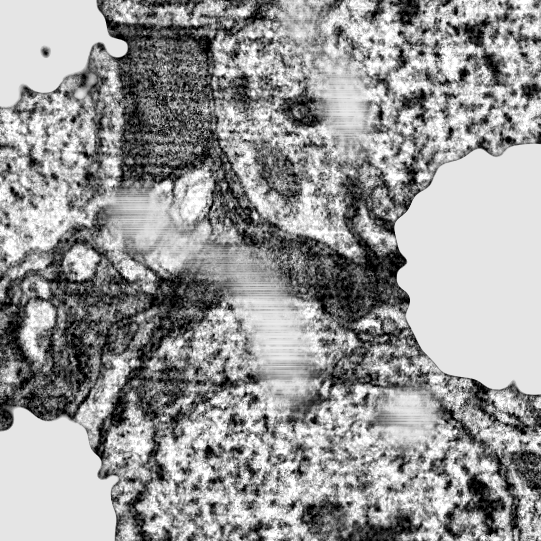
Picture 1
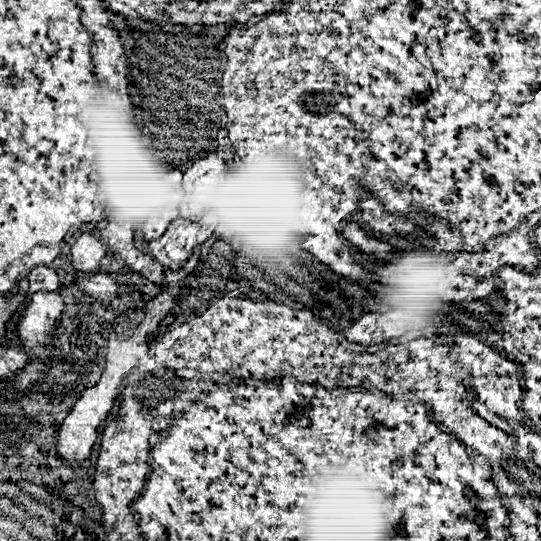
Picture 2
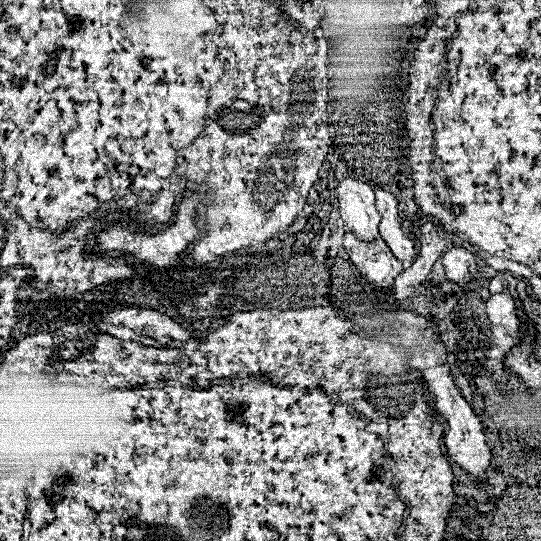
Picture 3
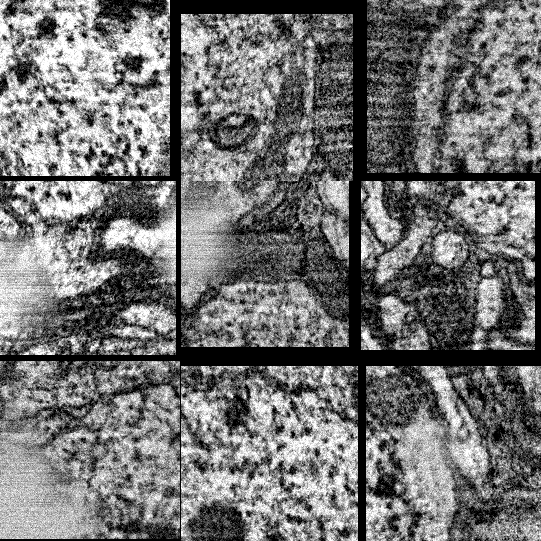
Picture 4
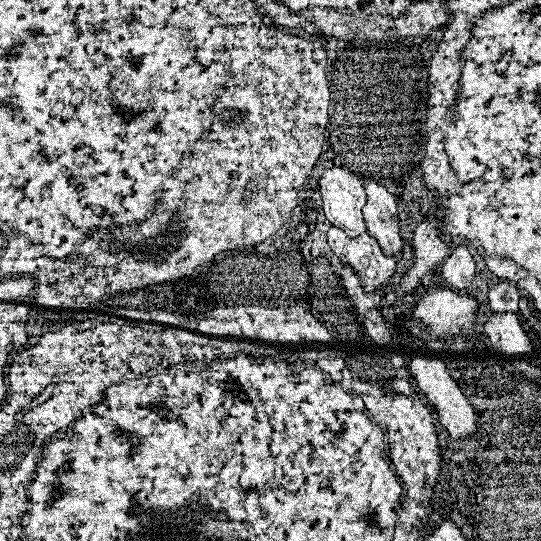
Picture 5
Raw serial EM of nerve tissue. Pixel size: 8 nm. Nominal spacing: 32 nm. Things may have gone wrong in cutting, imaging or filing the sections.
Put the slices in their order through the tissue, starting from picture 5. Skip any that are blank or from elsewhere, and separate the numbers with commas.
5, 2, 1, 3, 4

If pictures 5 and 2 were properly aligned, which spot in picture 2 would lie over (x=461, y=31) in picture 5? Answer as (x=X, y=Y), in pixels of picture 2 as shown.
(x=90, y=14)

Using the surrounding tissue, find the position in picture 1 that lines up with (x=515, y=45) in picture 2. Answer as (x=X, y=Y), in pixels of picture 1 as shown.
(x=515, y=46)

